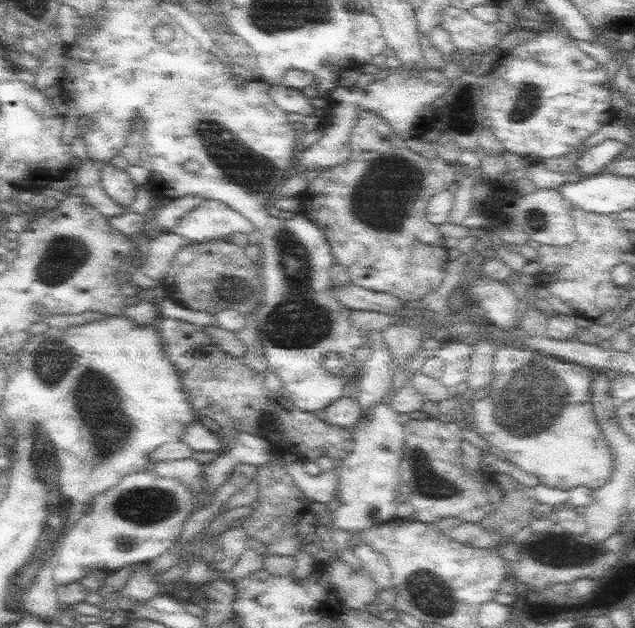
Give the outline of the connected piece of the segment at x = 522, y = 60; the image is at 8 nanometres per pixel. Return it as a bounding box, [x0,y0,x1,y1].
[484,20,617,165]

